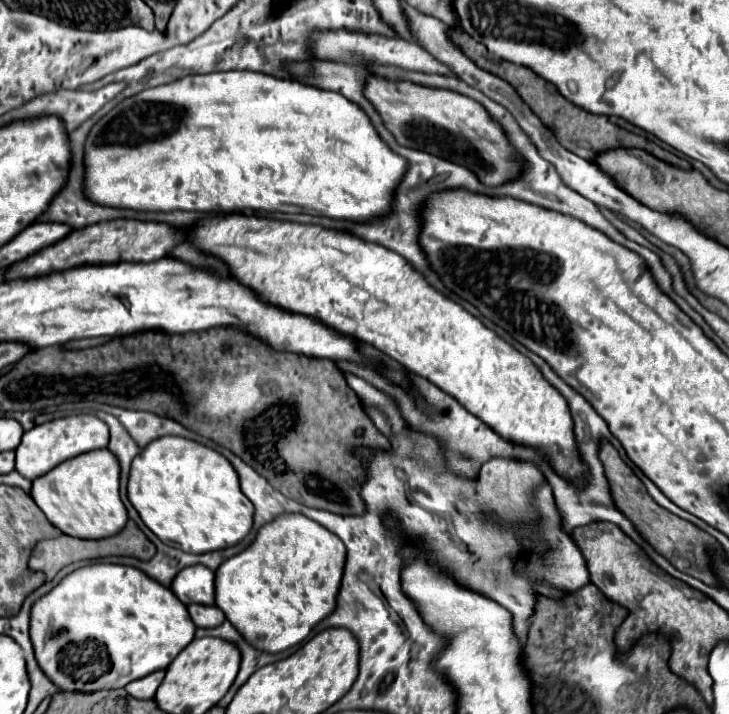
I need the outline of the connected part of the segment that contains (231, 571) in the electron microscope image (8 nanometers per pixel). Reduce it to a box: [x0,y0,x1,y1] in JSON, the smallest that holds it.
[216,514,346,654]

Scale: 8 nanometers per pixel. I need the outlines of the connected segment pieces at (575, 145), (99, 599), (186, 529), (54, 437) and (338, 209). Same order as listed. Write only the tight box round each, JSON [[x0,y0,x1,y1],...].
[[450,28,692,170],[30,564,196,692],[128,436,254,554],[16,414,108,480],[86,70,408,224]]

